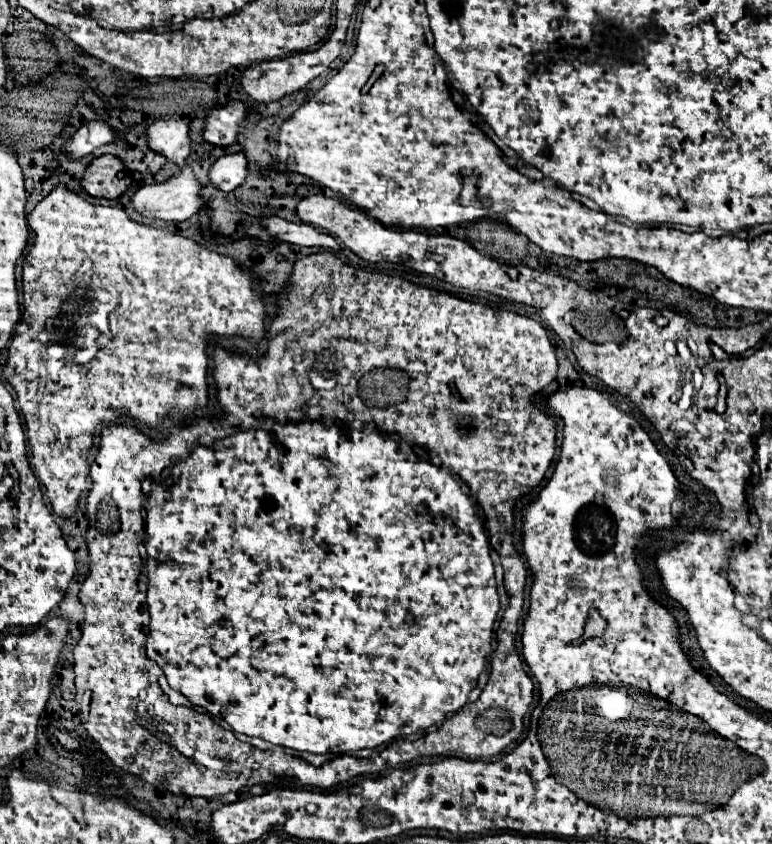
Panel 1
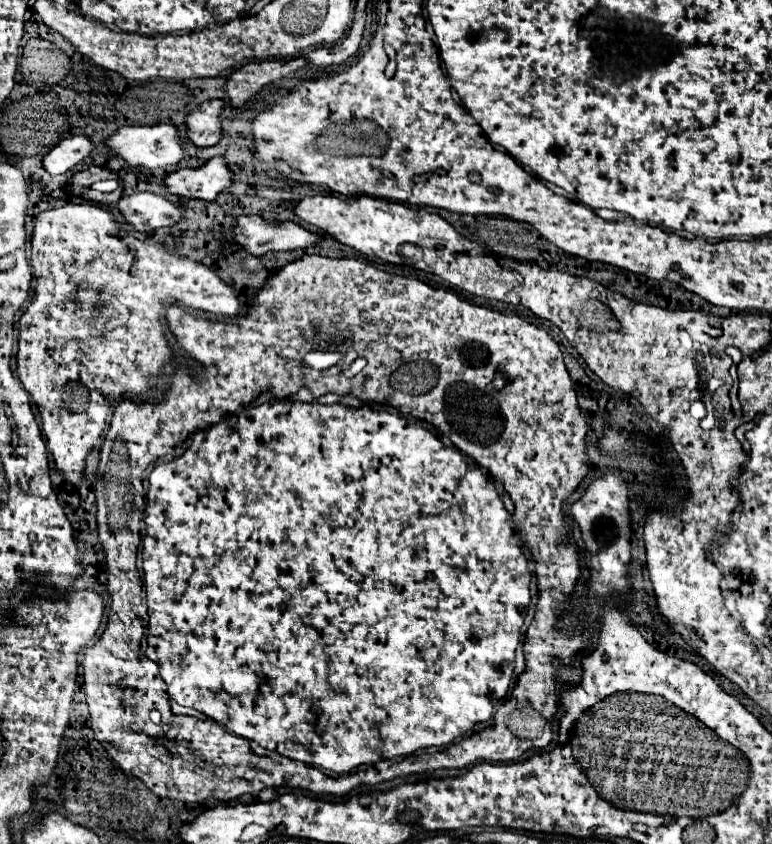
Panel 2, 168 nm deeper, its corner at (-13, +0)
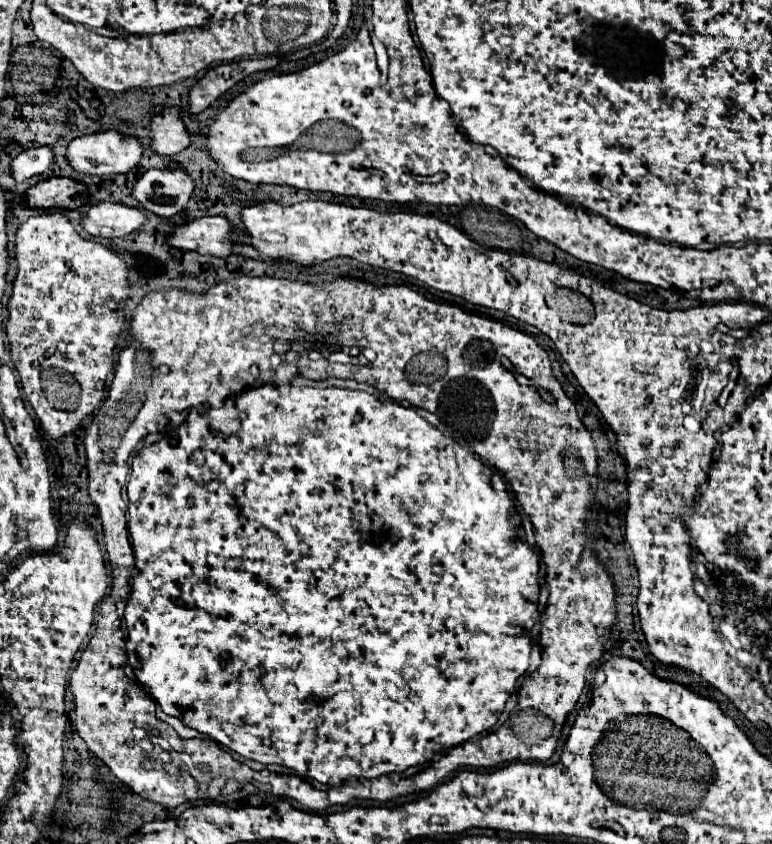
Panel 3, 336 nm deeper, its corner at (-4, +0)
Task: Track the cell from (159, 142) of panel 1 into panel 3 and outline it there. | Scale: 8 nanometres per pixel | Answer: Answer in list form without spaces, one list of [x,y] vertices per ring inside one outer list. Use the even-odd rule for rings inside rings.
[[[106,130],[106,132],[94,132],[94,134],[74,138],[66,154],[72,168],[82,174],[98,174],[98,176],[126,174],[138,166],[142,158],[142,142],[136,136],[126,136],[116,130]]]

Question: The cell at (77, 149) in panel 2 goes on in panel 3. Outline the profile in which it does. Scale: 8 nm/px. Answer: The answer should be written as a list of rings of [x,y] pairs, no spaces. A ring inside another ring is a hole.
[[[34,146],[24,150],[22,154],[18,154],[12,160],[12,174],[16,178],[16,182],[24,182],[32,176],[44,174],[54,162],[54,152],[48,146]]]

